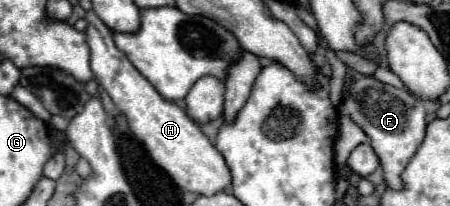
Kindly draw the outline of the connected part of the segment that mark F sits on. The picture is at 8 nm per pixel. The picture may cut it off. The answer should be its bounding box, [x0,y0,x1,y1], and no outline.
[339,77,427,189]

